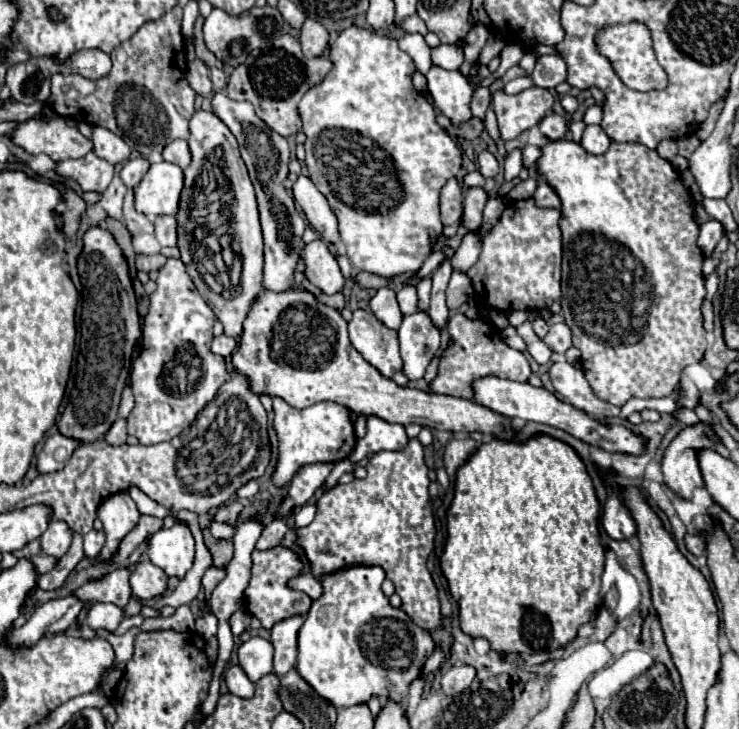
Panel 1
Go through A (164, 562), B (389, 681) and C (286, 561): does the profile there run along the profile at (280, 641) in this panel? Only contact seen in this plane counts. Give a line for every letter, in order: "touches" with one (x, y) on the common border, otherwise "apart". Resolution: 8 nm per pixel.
A: apart
B: touches (297, 639)
C: touches (285, 618)

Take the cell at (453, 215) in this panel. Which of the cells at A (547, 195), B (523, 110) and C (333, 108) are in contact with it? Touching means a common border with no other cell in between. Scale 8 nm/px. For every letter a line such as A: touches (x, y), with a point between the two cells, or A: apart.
A: apart
B: apart
C: touches (438, 199)

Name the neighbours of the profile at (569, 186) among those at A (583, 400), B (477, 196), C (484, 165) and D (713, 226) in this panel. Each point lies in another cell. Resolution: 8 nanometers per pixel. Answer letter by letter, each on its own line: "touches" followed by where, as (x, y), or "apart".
A: touches (595, 392)
B: apart
C: apart
D: touches (697, 244)

